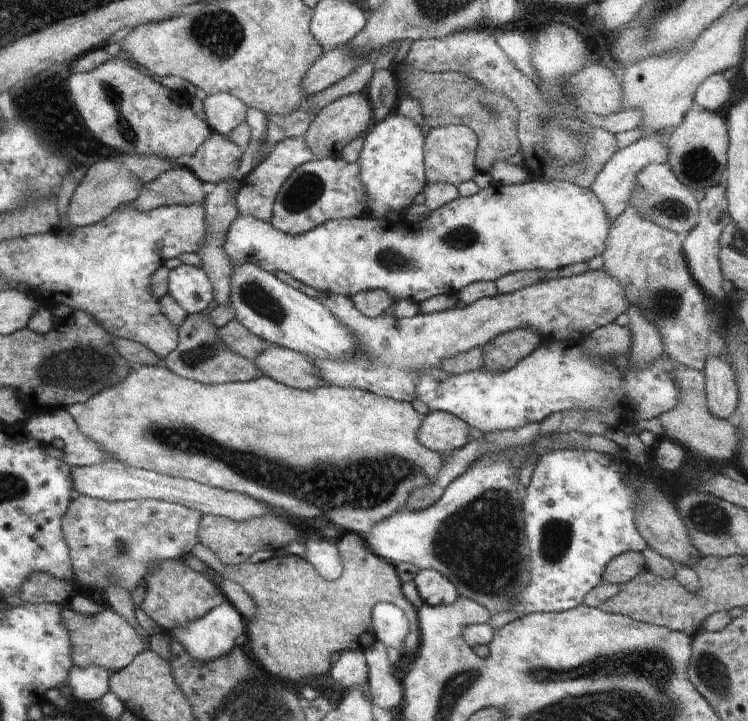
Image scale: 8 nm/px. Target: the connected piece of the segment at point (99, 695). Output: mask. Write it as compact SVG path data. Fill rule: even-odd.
M98 666L79 668L70 672L66 691L76 702L101 700L109 692L107 684L109 672Z

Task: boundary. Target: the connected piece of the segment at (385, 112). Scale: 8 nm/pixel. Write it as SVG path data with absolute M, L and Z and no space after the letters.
M388 69L375 71L365 93L369 98L373 117L376 120L386 119L390 112L395 112L400 102L395 72Z

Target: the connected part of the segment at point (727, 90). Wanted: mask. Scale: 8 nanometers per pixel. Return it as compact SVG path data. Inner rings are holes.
M721 73L708 76L696 90L694 103L703 110L718 110L731 96L732 88Z

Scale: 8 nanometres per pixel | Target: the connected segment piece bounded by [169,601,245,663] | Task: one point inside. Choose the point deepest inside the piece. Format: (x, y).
(211, 637)

